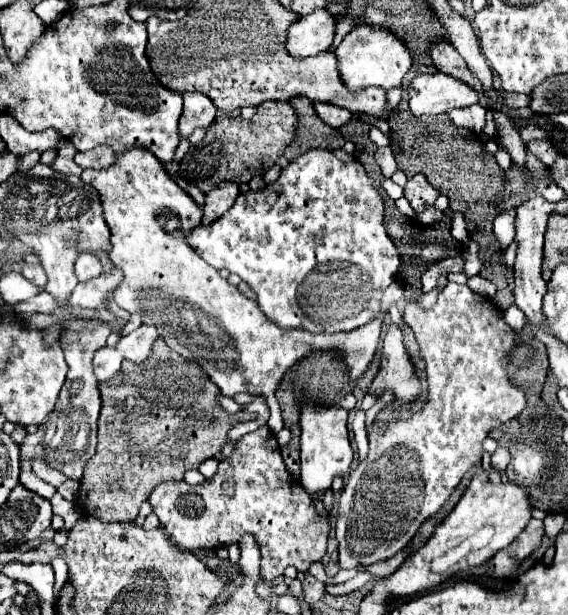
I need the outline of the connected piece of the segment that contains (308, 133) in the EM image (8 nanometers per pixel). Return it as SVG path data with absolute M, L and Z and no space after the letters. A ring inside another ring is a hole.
M293 97L293 99L289 99L289 105L297 113L295 137L293 137L293 141L289 143L289 147L283 153L289 161L293 161L295 157L299 157L305 151L315 149L315 147L323 147L323 149L329 149L329 151L333 151L337 147L343 147L343 143L345 143L343 135L337 129L329 127L327 123L323 123L319 119L319 115L313 109L311 99Z

